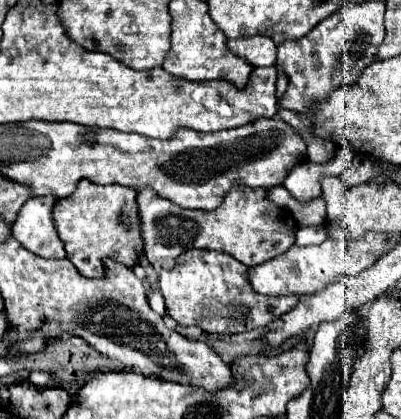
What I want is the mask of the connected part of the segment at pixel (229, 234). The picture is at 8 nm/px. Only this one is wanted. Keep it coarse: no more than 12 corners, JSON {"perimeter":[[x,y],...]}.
{"perimeter":[[234,185],[218,209],[140,189],[146,259],[194,247],[252,267],[294,245],[290,211]]}

